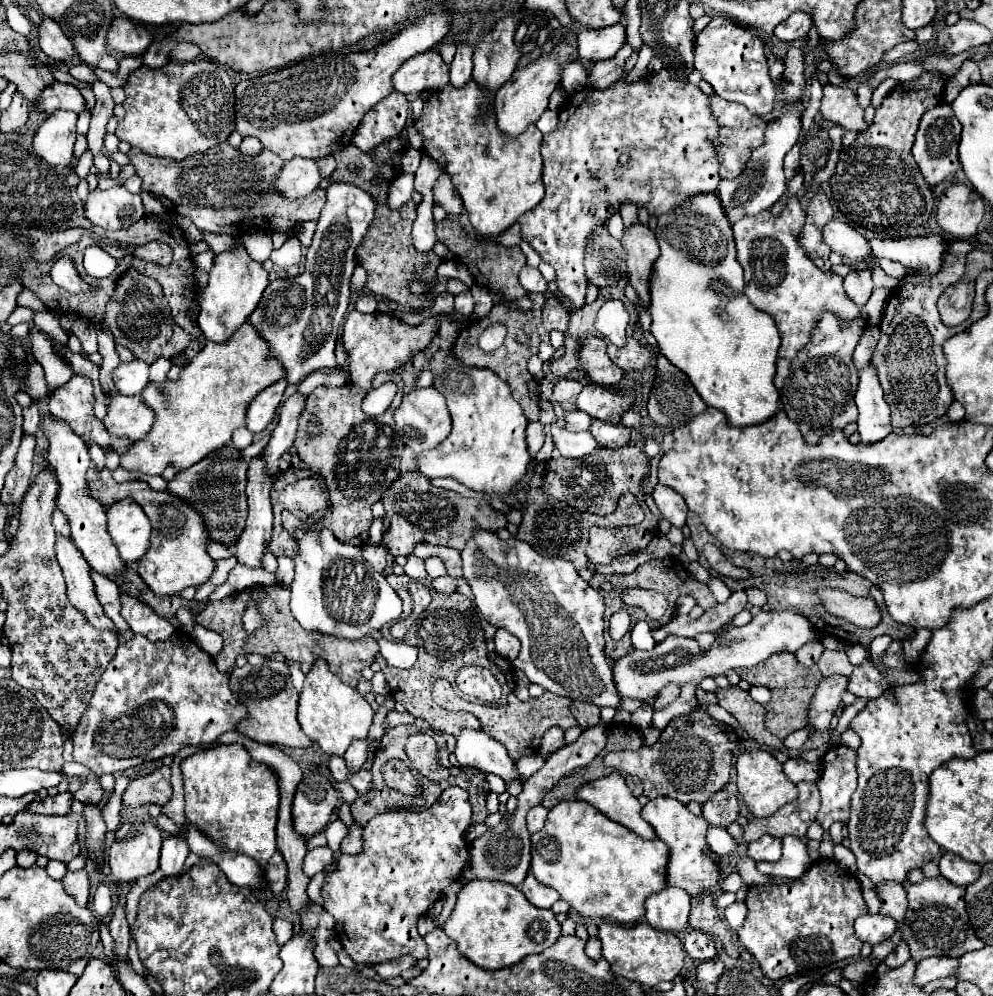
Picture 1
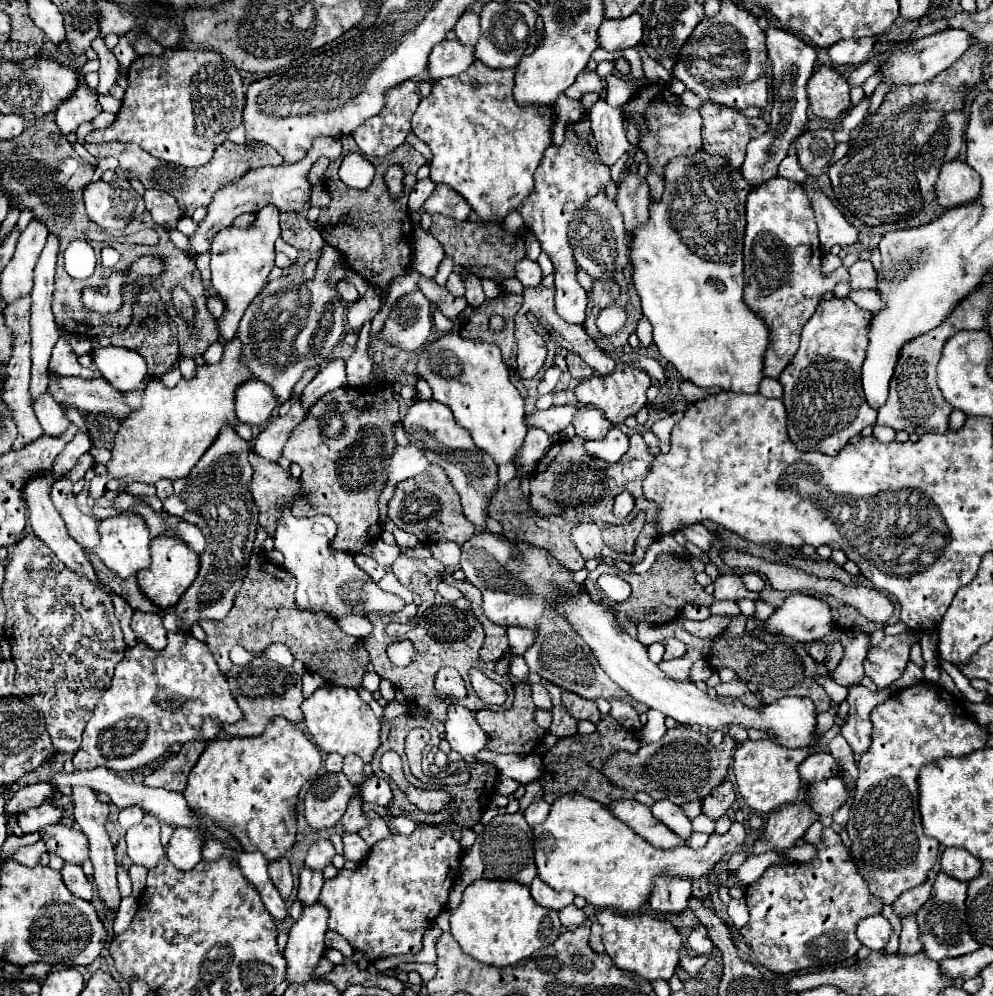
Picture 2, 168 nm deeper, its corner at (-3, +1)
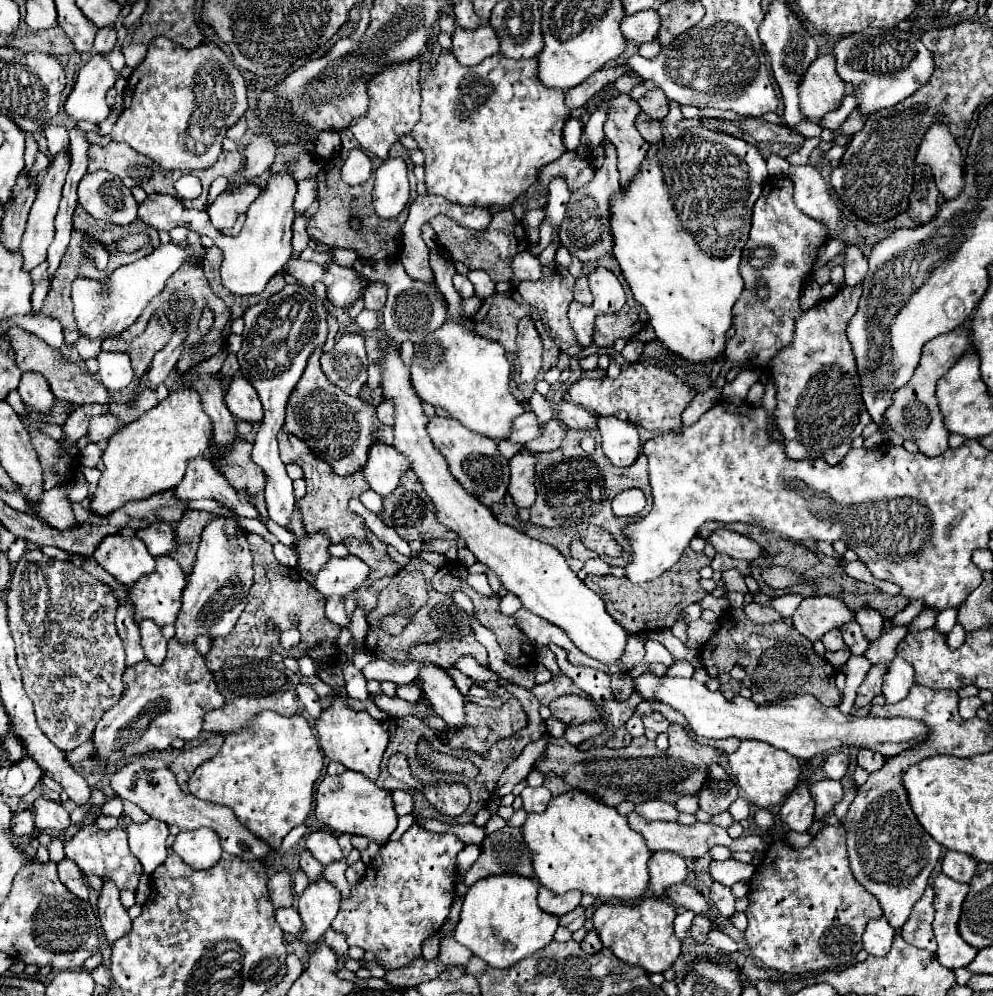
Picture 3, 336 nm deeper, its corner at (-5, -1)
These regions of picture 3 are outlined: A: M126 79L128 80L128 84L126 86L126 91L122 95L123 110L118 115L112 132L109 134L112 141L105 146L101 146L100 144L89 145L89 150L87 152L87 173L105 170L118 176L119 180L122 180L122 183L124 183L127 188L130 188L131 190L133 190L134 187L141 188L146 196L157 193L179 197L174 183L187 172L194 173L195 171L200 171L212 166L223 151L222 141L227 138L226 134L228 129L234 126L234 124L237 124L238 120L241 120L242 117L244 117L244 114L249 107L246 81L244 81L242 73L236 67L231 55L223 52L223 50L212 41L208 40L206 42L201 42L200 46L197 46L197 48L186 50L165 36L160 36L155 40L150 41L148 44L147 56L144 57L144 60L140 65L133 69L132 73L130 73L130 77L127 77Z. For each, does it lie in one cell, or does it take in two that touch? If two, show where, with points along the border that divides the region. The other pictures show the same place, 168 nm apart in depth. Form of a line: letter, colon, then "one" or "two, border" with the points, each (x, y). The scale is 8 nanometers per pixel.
A: two, border (112, 141), (118, 140), (127, 143), (165, 169), (182, 169), (186, 172)

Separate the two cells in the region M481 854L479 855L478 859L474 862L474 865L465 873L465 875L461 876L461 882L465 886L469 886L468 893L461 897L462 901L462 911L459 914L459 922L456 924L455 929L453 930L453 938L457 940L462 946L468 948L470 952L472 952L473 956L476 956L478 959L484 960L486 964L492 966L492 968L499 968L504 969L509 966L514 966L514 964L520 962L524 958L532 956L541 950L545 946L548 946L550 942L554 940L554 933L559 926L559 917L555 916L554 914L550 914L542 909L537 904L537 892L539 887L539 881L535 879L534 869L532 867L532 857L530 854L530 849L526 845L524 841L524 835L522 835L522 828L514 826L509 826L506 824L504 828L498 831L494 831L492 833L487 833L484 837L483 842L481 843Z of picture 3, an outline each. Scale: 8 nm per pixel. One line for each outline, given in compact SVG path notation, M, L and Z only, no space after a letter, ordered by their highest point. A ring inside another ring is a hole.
M506 824L501 830L487 833L481 843L481 852L480 857L474 862L474 865L471 866L465 875L461 876L461 882L465 886L470 887L482 878L501 874L519 875L526 878L535 877L530 849L524 841L521 827L514 828L514 826Z
M501 874L476 881L469 887L468 893L461 897L462 911L459 922L453 930L453 938L468 948L473 956L484 960L492 968L504 969L532 956L554 940L559 926L559 917L550 914L537 904L539 881L525 876Z

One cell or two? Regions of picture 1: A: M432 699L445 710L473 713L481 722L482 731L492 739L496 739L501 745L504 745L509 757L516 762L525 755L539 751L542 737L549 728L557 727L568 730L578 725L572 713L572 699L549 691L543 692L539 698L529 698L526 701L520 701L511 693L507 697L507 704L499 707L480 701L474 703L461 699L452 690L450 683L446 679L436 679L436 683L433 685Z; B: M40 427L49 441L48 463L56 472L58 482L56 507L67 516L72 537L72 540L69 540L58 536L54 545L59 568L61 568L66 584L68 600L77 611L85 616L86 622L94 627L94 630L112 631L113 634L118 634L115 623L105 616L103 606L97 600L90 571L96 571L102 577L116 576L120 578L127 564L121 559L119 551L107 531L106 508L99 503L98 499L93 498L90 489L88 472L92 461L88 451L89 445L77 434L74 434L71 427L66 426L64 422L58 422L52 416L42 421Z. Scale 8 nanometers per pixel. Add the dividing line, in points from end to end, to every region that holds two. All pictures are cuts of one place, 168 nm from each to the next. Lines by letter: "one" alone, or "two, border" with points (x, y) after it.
A: one
B: two, border (72, 540), (82, 555), (91, 570)

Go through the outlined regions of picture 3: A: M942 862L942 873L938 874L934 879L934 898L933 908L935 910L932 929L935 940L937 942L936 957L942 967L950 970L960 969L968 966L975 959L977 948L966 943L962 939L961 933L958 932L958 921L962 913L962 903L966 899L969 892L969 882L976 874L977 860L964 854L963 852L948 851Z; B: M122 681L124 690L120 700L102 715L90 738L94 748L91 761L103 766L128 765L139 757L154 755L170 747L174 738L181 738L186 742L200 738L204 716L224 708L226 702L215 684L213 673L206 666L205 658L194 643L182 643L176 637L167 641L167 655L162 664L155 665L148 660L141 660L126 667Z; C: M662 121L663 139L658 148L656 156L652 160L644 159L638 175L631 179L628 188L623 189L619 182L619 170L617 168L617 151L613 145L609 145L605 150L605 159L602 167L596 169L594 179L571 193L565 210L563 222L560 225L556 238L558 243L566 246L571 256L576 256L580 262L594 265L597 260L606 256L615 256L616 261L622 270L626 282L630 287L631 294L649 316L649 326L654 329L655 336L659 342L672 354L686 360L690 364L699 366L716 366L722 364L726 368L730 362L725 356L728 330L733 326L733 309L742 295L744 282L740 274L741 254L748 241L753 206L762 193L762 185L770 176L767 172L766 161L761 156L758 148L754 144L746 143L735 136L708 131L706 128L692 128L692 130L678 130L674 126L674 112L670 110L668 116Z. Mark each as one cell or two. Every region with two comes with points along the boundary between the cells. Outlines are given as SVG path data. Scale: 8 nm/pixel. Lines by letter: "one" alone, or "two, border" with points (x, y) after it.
A: two, border (942, 873), (956, 881), (968, 883)
B: one
C: two, border (621, 187), (611, 197), (609, 203), (613, 254)

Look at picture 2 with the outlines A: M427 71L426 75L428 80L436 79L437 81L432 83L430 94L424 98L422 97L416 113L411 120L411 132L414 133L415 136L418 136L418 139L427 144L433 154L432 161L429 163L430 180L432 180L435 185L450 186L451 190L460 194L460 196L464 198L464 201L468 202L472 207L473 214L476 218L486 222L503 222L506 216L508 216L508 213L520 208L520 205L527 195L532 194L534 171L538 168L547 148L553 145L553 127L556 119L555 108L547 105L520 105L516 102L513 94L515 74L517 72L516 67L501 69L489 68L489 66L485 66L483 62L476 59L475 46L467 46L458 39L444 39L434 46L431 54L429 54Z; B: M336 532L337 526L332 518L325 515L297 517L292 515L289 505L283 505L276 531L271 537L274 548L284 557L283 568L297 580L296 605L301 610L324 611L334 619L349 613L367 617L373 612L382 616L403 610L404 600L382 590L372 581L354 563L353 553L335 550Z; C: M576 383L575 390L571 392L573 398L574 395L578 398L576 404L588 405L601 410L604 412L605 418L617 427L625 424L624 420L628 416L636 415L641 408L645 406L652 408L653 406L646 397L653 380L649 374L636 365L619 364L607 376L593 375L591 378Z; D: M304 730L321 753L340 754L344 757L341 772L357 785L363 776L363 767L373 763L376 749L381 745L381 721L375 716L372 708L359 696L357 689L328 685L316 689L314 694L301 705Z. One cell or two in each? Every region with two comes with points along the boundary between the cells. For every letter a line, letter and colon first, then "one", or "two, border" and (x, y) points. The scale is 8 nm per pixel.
A: two, border (475, 59), (467, 68), (459, 73), (436, 79)
B: one
C: one
D: two, border (344, 757), (349, 753), (354, 753), (364, 765)

